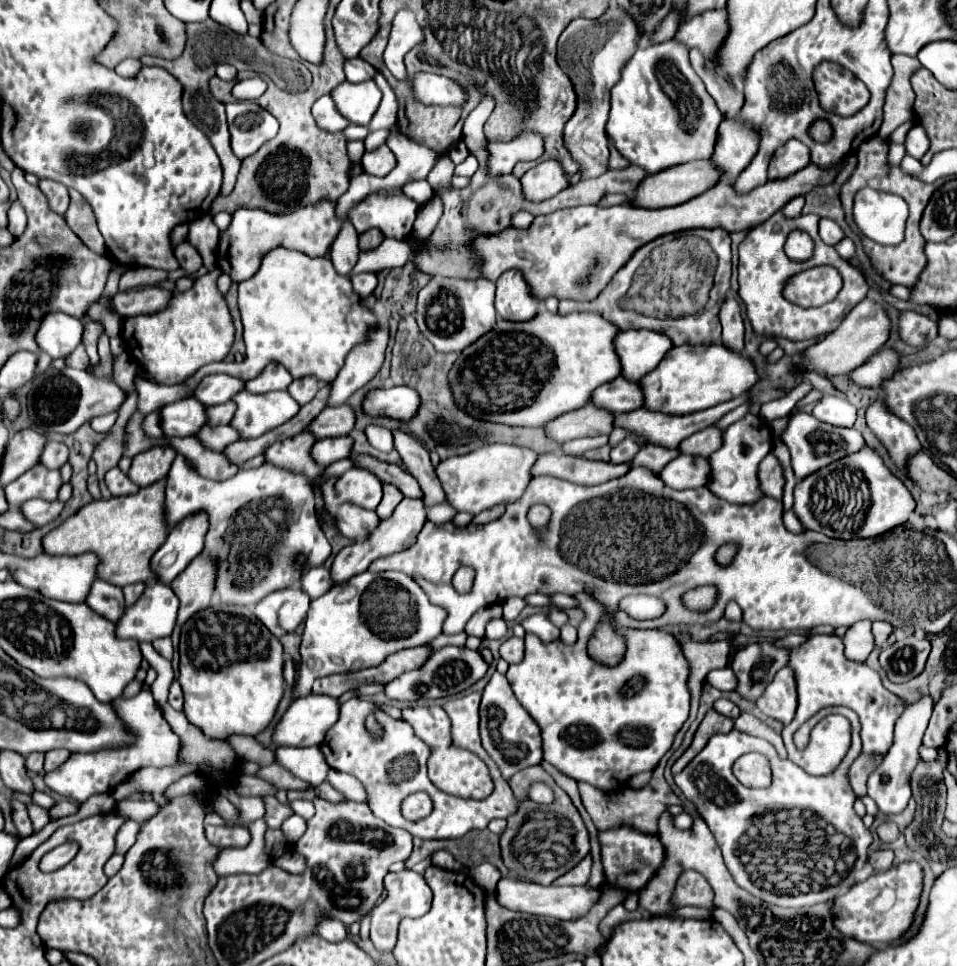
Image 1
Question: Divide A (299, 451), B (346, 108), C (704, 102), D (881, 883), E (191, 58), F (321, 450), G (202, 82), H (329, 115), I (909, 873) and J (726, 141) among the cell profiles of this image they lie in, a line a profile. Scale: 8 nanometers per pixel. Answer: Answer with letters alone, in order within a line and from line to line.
A
B
C
D I
E G
F
H
J

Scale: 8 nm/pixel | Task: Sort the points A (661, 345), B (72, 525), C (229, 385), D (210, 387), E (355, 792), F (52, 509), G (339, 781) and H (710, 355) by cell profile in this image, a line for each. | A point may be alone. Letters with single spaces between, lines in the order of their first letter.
A
B
C D
E G
F
H

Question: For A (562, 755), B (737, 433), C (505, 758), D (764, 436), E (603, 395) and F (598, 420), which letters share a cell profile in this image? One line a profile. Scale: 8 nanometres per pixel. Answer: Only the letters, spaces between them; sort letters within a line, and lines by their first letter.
A
B D
C
E
F

